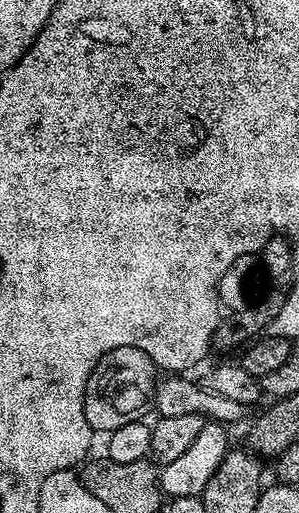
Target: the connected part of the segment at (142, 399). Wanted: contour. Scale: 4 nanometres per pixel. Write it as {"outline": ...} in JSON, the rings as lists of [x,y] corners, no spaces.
{"outline":[[[129,346],[109,351],[85,387],[84,413],[88,424],[96,433],[110,434],[125,424],[142,421],[152,409],[158,383],[159,370],[145,351]]]}

